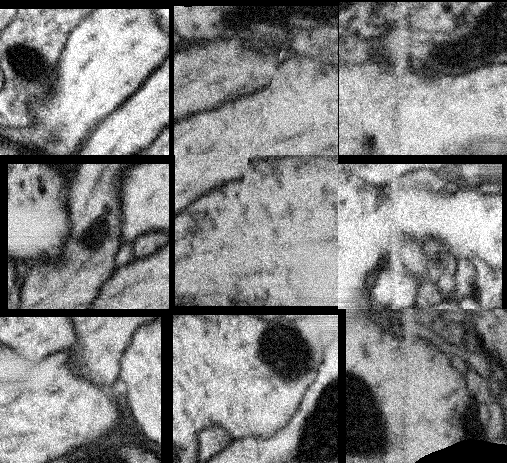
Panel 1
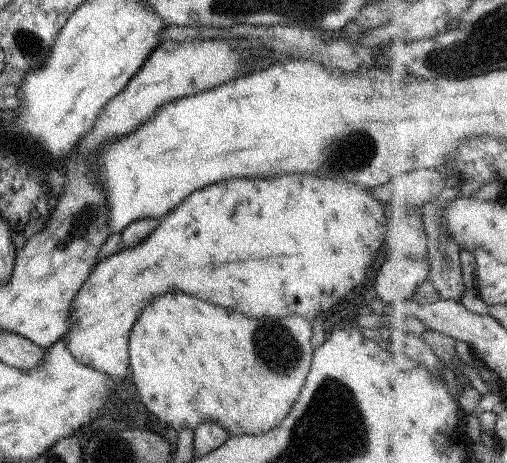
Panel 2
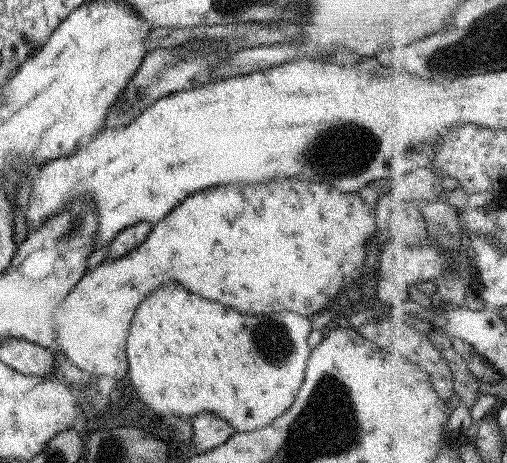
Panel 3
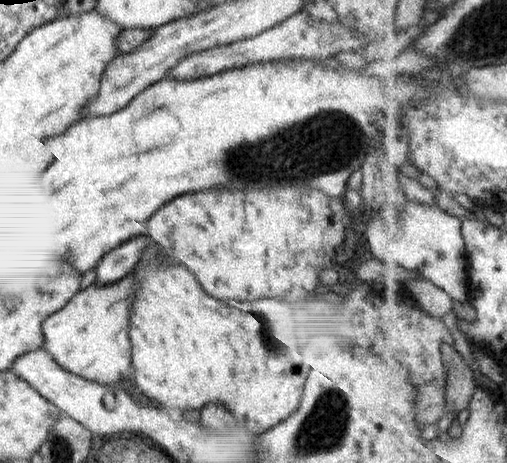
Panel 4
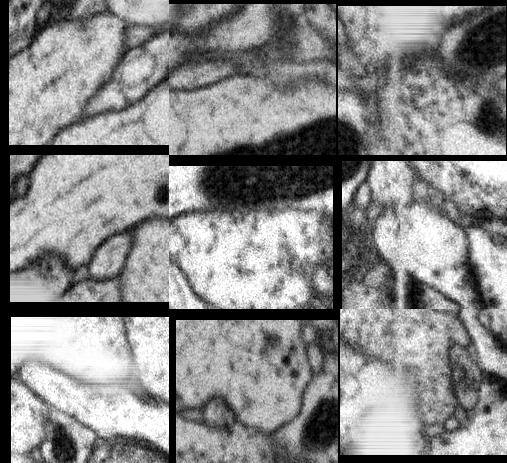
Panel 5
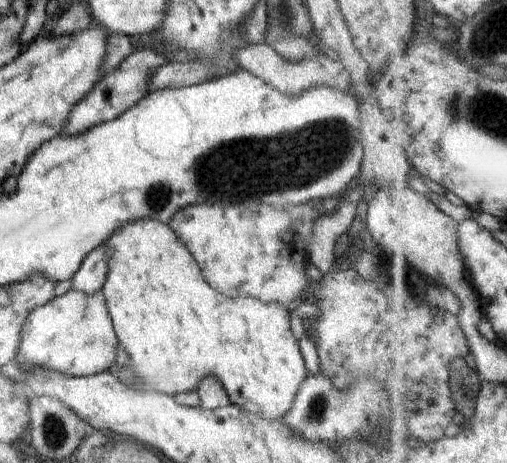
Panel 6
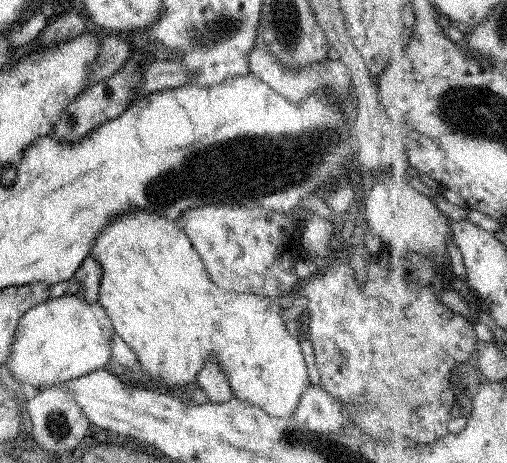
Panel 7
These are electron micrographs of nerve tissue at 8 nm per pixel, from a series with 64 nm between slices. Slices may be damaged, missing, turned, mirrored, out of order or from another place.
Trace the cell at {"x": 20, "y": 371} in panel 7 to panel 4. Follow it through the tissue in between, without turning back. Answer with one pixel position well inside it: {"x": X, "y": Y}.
{"x": 89, "y": 337}

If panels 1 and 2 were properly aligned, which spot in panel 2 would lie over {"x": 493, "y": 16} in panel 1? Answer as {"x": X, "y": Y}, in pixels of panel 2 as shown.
{"x": 490, "y": 23}

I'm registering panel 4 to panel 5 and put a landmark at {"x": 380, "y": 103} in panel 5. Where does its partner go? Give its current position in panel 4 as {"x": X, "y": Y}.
{"x": 375, "y": 92}

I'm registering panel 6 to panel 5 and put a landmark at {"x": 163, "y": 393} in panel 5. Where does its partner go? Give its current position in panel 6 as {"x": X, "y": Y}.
{"x": 153, "y": 385}

